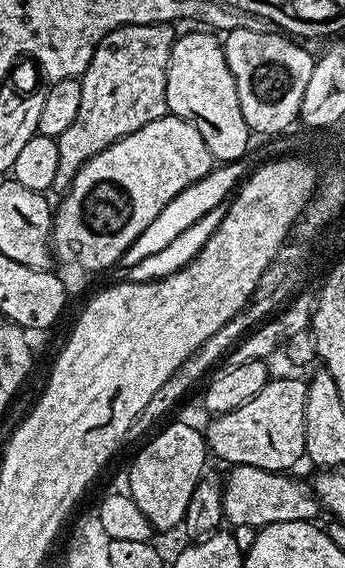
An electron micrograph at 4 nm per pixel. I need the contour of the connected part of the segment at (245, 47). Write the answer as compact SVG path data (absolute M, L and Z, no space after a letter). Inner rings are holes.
M236 29L225 32L222 48L228 61L228 69L232 69L232 77L236 81L236 93L240 97L240 113L244 113L244 121L251 132L267 137L278 137L289 132L289 127L296 123L300 101L304 101L304 88L312 77L315 56L309 55L301 42L273 30L253 31L252 29Z

